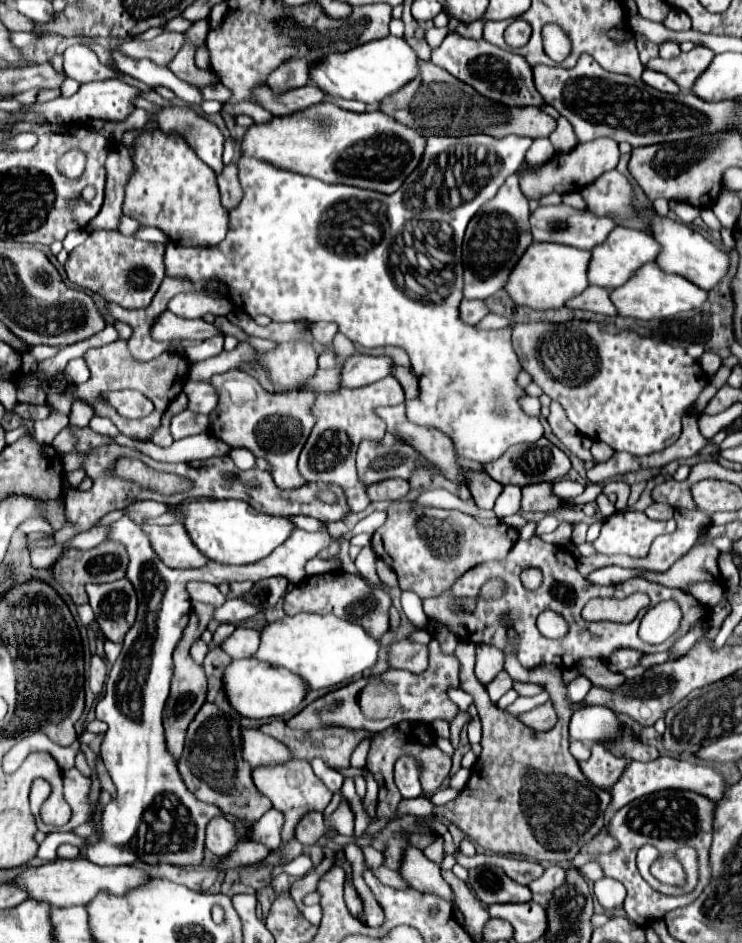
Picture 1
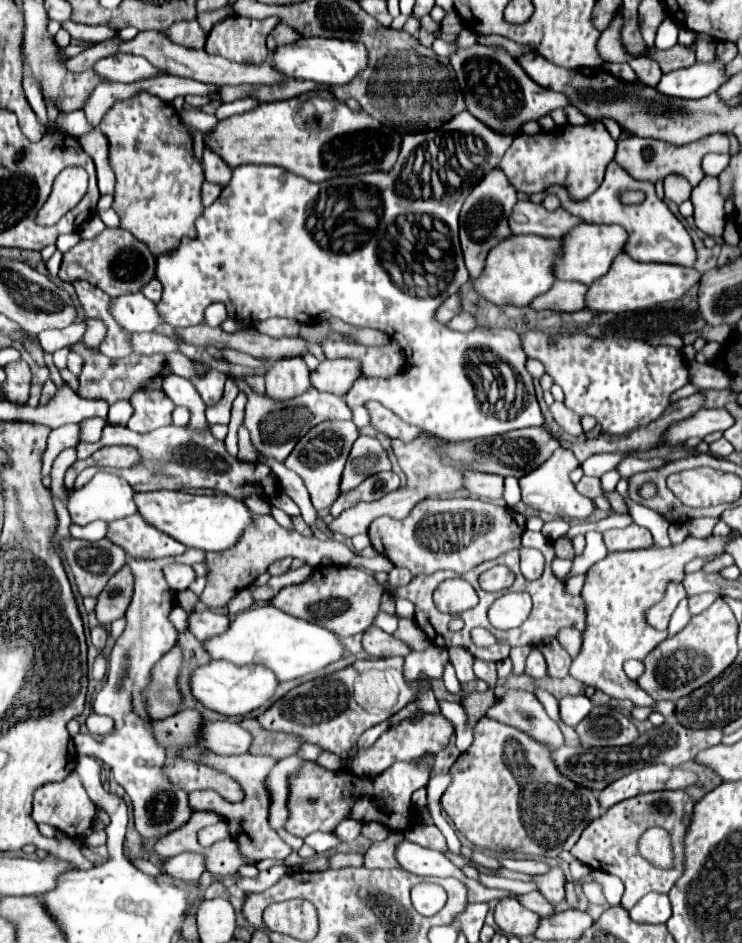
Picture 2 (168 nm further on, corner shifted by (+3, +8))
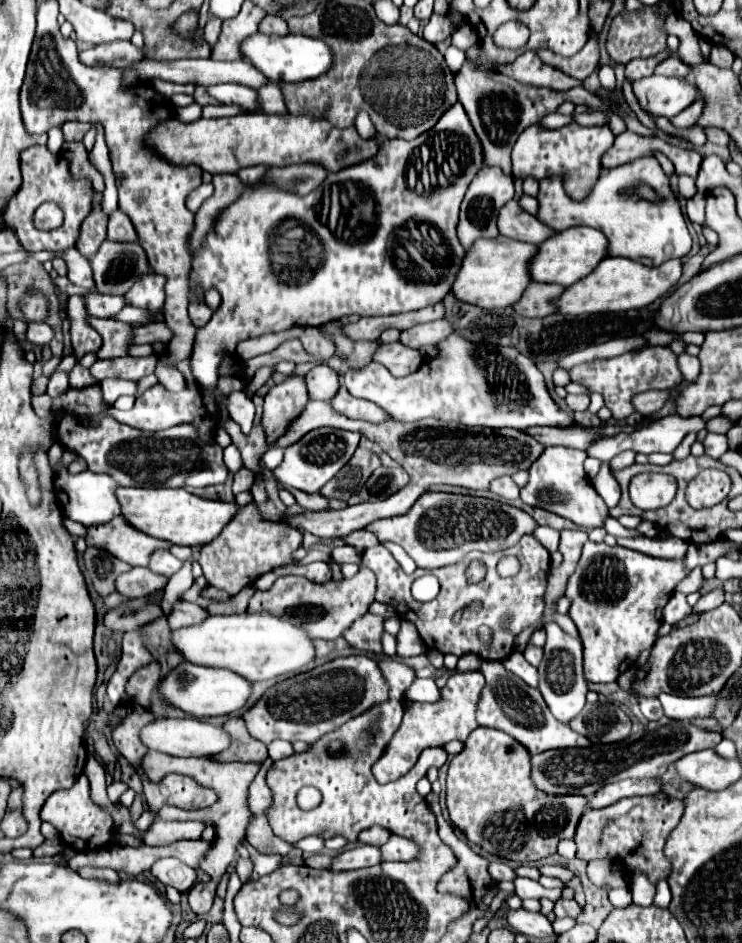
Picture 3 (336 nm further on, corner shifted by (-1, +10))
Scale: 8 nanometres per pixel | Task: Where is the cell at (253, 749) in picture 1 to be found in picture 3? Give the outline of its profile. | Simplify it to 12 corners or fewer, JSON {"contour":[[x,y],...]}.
{"contour":[[156,719],[146,749],[180,757],[224,751],[230,735],[198,719]]}

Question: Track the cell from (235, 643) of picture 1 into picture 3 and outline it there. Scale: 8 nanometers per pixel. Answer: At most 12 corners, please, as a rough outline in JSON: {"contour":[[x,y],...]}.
{"contour":[[178,599],[168,613],[172,629],[198,625],[204,607]]}

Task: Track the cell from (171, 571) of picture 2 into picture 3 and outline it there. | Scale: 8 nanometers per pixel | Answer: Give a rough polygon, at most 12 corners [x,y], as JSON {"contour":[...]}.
{"contour":[[168,549],[150,555],[148,569],[172,577],[180,567]]}

